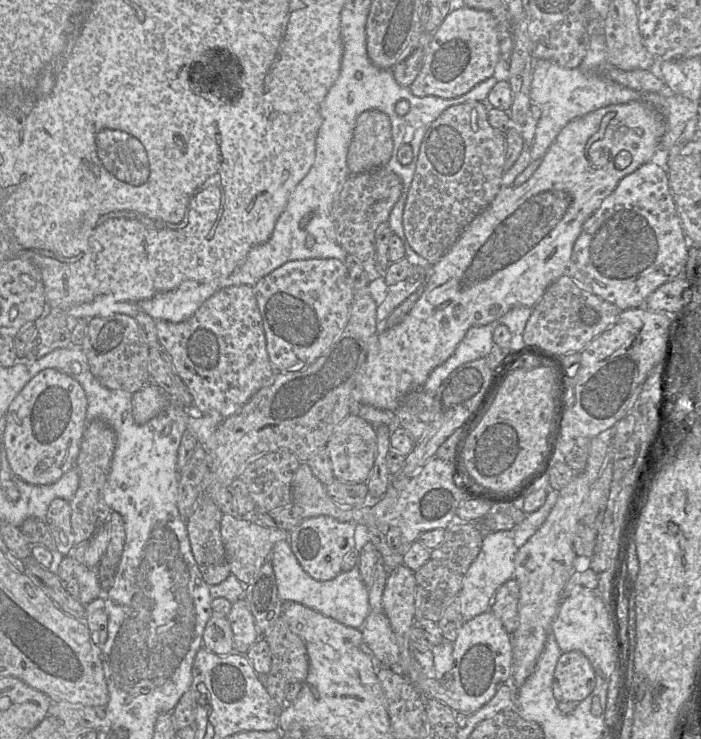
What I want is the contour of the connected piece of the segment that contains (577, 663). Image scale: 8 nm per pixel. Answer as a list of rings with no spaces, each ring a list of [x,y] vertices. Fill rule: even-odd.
[[[580,651],[562,653],[559,657],[552,682],[552,690],[558,702],[581,702],[595,689],[594,668]]]

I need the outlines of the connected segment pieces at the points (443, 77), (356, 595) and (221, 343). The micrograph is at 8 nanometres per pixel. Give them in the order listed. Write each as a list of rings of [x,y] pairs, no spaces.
[[[463,5],[454,8],[431,34],[422,68],[409,86],[417,97],[437,96],[444,99],[459,97],[478,83],[493,77],[500,59],[498,28],[487,11]]]
[[[288,541],[277,542],[271,552],[270,562],[273,566],[277,581],[277,590],[279,597],[284,602],[296,602],[302,604],[314,611],[317,611],[327,617],[333,618],[339,623],[349,626],[355,629],[359,629],[368,614],[371,612],[371,607],[369,603],[369,589],[364,585],[358,566],[358,561],[355,567],[347,572],[342,571],[338,576],[329,581],[317,581],[311,578],[301,567],[297,558],[291,550]]]
[[[237,285],[223,288],[222,290],[219,290],[210,296],[188,320],[181,323],[156,321],[156,330],[159,343],[171,358],[176,373],[185,383],[193,398],[193,410],[191,411],[194,411],[197,414],[218,412],[224,419],[229,418],[235,414],[246,402],[248,402],[248,400],[258,390],[260,390],[276,372],[269,360],[262,318],[257,306],[255,293],[252,286]]]

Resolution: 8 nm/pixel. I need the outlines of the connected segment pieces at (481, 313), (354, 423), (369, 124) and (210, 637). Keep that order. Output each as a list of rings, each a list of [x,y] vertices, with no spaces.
[[[636,101],[609,105],[570,121],[548,148],[533,175],[520,186],[502,186],[493,201],[470,222],[446,254],[431,266],[423,286],[423,292],[408,315],[396,326],[380,332],[374,337],[366,361],[358,373],[357,385],[353,391],[354,399],[361,405],[395,411],[409,394],[424,386],[429,374],[436,367],[443,364],[454,353],[471,327],[483,326],[497,321],[509,310],[516,307],[532,308],[535,306],[547,288],[566,274],[574,243],[584,222],[600,207],[602,201],[614,191],[625,176],[633,173],[644,163],[651,161],[664,133],[665,124],[659,113],[651,106]]]
[[[358,414],[342,421],[334,429],[325,447],[334,478],[347,483],[366,483],[376,458],[376,442],[376,428]]]
[[[378,110],[362,112],[356,119],[347,153],[351,174],[360,174],[385,167],[393,154],[391,121]]]
[[[211,616],[203,632],[203,647],[220,656],[234,652],[233,631],[227,616]]]

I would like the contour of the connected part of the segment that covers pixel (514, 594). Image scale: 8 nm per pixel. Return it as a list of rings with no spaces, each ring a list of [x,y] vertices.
[[[511,578],[498,588],[489,609],[509,634],[512,634],[518,626],[518,602],[519,585]]]

